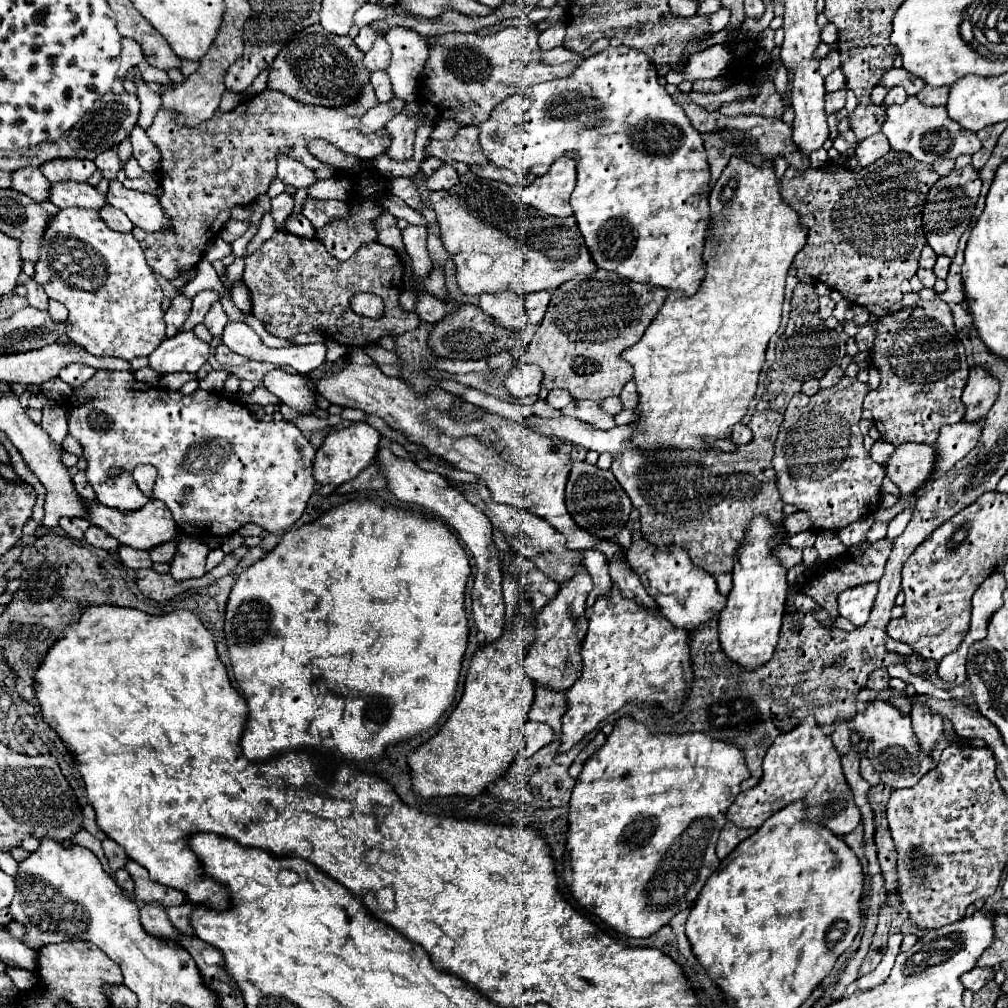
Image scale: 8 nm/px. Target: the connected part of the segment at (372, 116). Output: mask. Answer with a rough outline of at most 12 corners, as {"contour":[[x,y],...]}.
{"contour":[[393,97],[369,109],[361,119],[363,133],[385,127],[403,111],[405,101]]}

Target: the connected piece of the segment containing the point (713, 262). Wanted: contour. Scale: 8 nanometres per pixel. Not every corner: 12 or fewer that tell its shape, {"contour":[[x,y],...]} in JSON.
{"contour":[[771,161],[709,195],[705,281],[621,355],[633,445],[729,439],[807,243]]}

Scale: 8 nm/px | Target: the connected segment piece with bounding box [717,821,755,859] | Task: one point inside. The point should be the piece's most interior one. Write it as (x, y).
(731, 835)

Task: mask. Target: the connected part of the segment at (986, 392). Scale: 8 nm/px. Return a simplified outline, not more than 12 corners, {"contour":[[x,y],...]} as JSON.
{"contour":[[973,367],[963,391],[965,421],[983,419],[999,381]]}

